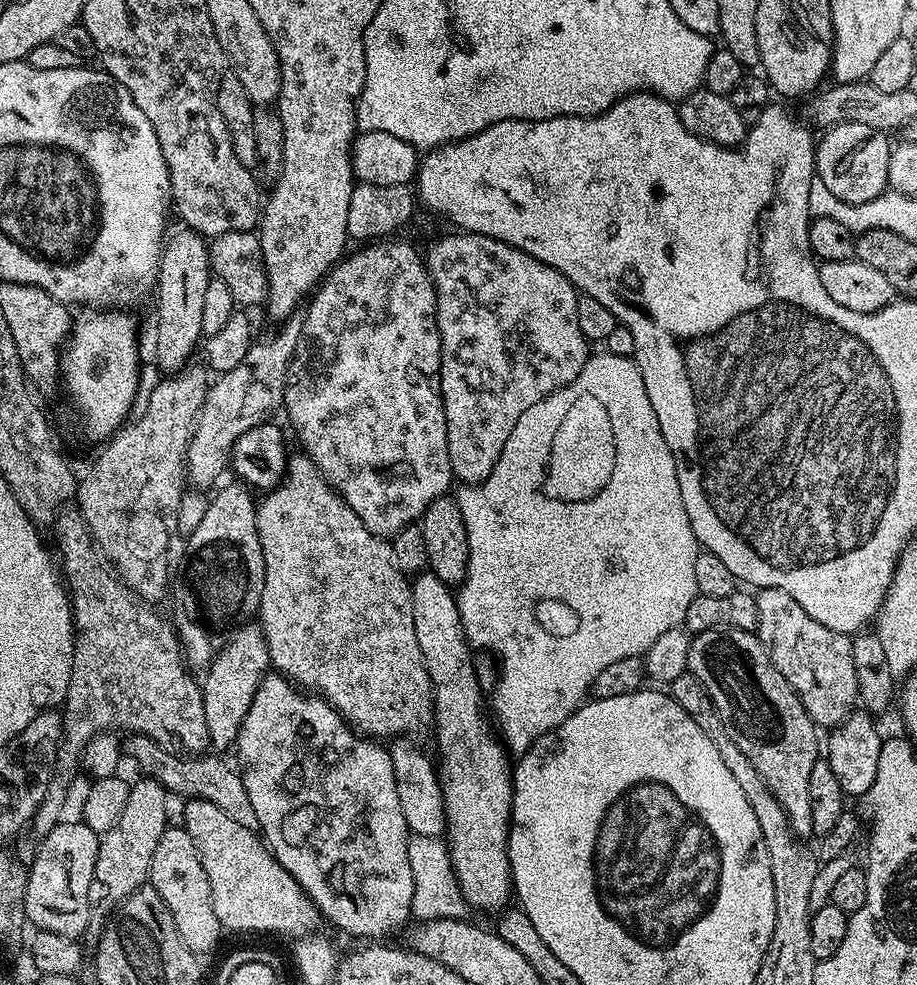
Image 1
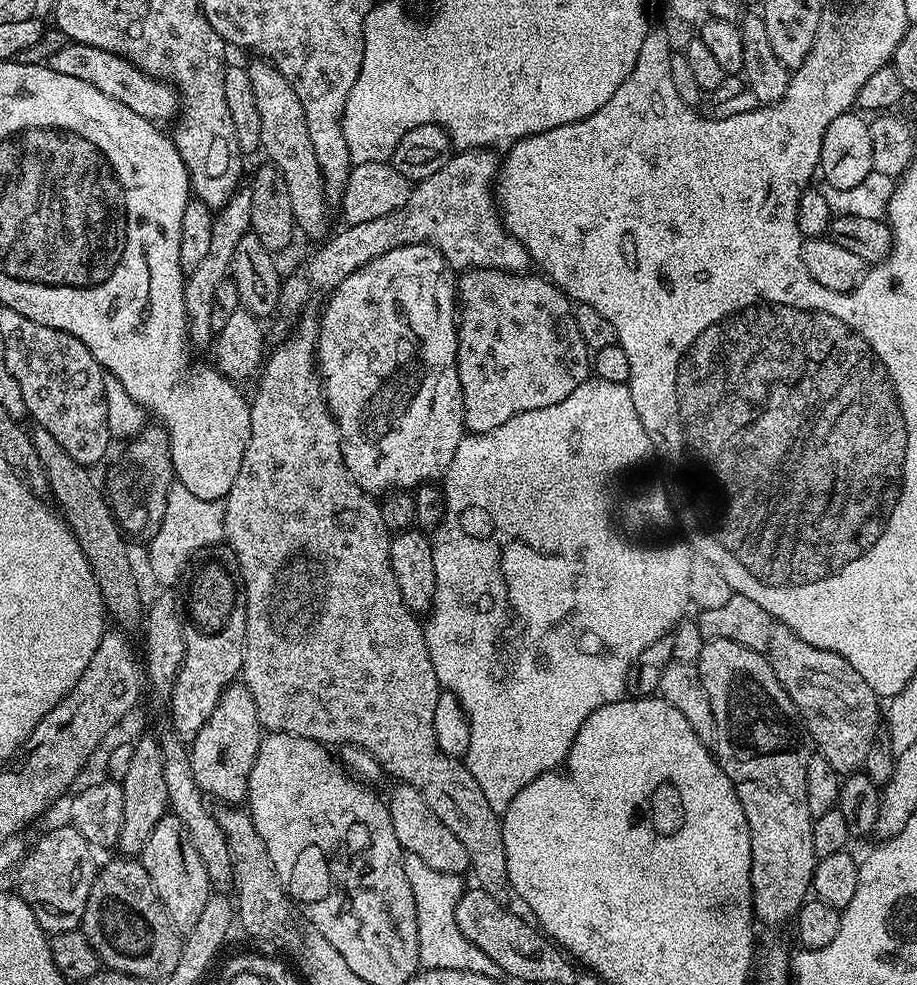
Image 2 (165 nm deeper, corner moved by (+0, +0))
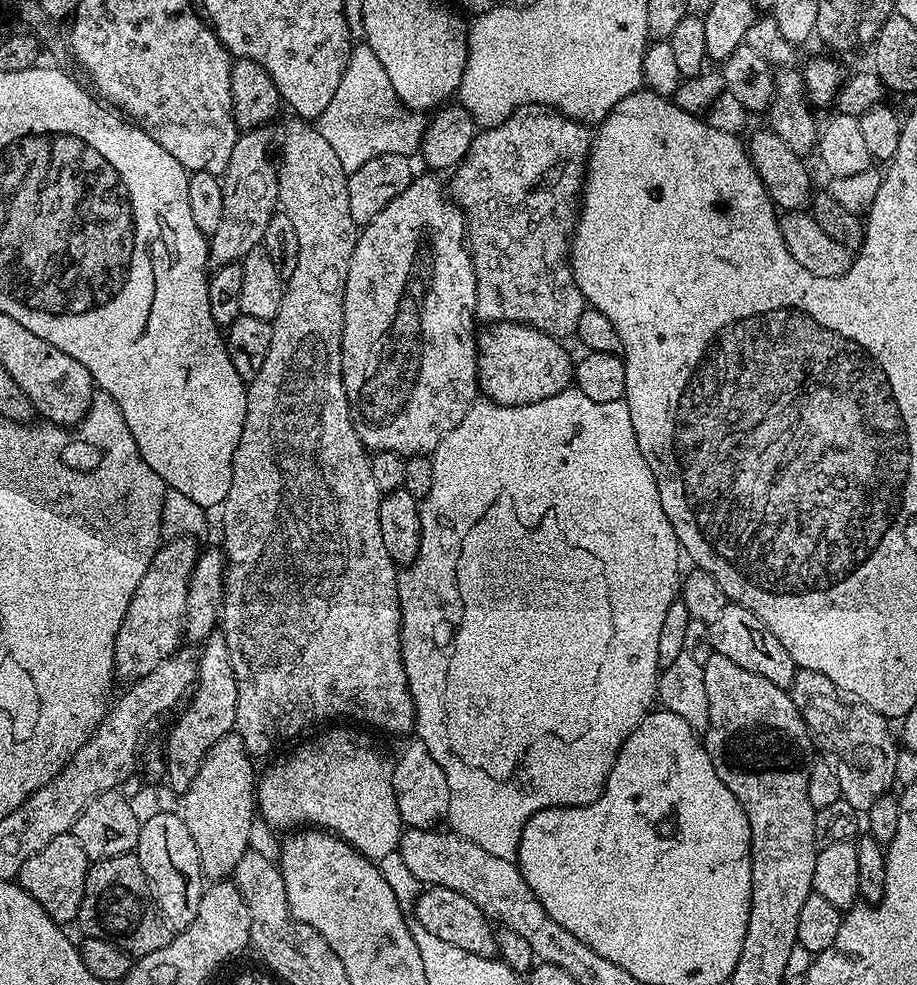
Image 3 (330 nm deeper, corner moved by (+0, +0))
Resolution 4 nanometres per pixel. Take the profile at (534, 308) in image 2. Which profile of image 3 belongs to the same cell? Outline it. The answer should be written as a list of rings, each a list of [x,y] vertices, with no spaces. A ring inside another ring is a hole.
[[[501,320],[487,325],[479,333],[478,388],[487,399],[502,406],[526,406],[530,402],[542,402],[542,398],[554,398],[566,390],[574,380],[574,360],[568,357],[561,341],[546,334],[533,324],[518,324],[515,320]]]

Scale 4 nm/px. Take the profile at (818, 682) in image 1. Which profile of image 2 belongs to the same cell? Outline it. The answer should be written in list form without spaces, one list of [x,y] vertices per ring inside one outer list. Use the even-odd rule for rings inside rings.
[[[776,624],[770,634],[770,646],[766,653],[770,666],[782,682],[782,690],[794,702],[796,711],[804,721],[804,731],[808,733],[815,751],[834,766],[834,770],[841,774],[851,774],[861,771],[866,762],[866,754],[870,754],[870,746],[874,742],[876,733],[882,728],[882,704],[876,692],[870,690],[866,678],[846,662],[838,654],[830,650],[822,650],[818,646],[810,646],[810,642],[802,642],[794,630],[790,630],[784,624]]]

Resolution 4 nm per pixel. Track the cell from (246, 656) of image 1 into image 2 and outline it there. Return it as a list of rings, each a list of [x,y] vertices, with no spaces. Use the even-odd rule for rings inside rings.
[[[243,682],[229,684],[222,698],[218,698],[214,714],[206,718],[206,726],[202,726],[190,742],[188,757],[194,782],[205,797],[213,796],[224,806],[239,805],[247,797],[250,770],[256,761],[261,739],[258,710],[254,706],[254,698],[250,698],[250,690]]]

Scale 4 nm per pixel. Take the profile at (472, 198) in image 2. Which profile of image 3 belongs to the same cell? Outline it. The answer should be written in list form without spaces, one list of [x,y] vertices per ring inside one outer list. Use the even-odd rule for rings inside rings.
[[[523,104],[518,110],[514,110],[514,114],[504,124],[497,124],[494,128],[484,128],[477,131],[474,142],[470,142],[470,150],[462,158],[462,162],[457,164],[452,176],[452,188],[450,184],[450,196],[456,203],[460,211],[464,213],[464,222],[466,225],[466,239],[468,247],[472,254],[472,265],[476,271],[476,314],[481,321],[484,322],[499,322],[501,320],[515,320],[518,324],[533,324],[534,327],[540,328],[546,334],[555,336],[557,338],[565,338],[564,336],[571,337],[576,331],[578,326],[578,320],[582,318],[582,310],[586,306],[586,301],[582,290],[578,290],[578,282],[574,276],[574,270],[572,269],[572,257],[570,255],[570,249],[572,247],[572,238],[576,230],[576,222],[578,219],[578,201],[581,199],[584,190],[584,178],[586,175],[586,165],[588,162],[588,153],[590,151],[590,132],[585,125],[581,124],[578,120],[571,120],[568,116],[564,116],[560,112],[557,112],[555,108],[547,108],[544,104]]]

